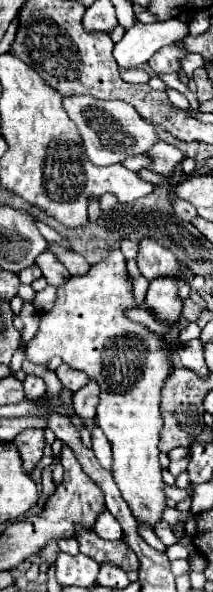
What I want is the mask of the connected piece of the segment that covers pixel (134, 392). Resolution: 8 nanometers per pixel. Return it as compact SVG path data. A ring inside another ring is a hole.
M111 250L111 252L107 254L107 258L101 260L99 264L91 266L87 274L83 274L83 276L71 276L61 288L57 288L55 306L53 306L49 312L41 314L41 322L39 322L37 334L25 344L25 356L27 356L27 360L33 362L33 364L47 364L53 356L59 356L59 358L61 358L65 364L69 364L71 368L77 368L77 370L85 372L91 380L97 380L97 384L99 384L99 388L101 388L101 394L99 394L99 404L97 404L97 416L95 416L95 420L97 420L99 428L103 430L103 434L107 436L107 440L109 440L109 444L111 444L111 450L113 450L113 478L115 478L115 482L117 482L117 486L119 486L119 490L121 490L123 500L129 504L133 516L137 518L137 522L147 522L147 524L153 528L153 526L161 520L161 512L165 510L165 494L163 494L163 490L161 490L161 488L163 488L163 478L161 478L159 448L157 448L157 444L159 444L159 432L161 432L161 424L163 424L163 420L161 420L161 388L163 388L165 380L171 376L171 370L173 370L173 354L175 354L175 348L179 346L179 340L175 340L175 342L173 342L175 346L169 348L169 346L167 346L167 342L169 342L167 336L155 334L155 332L147 330L143 324L133 322L133 320L127 318L127 310L133 310L133 308L139 308L139 306L137 306L135 296L133 296L133 290L131 290L131 278L129 278L129 272L127 272L127 260L125 260L125 256L123 256L121 250Z

